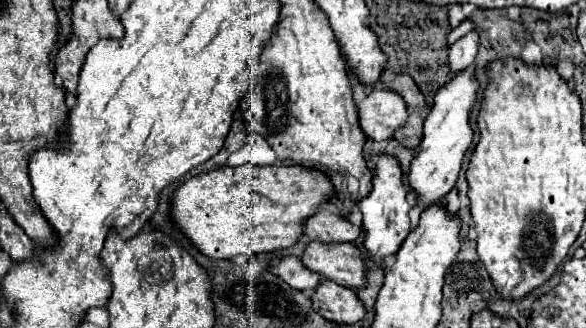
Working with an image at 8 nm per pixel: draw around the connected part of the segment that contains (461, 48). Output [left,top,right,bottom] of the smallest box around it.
[449,31,479,71]

